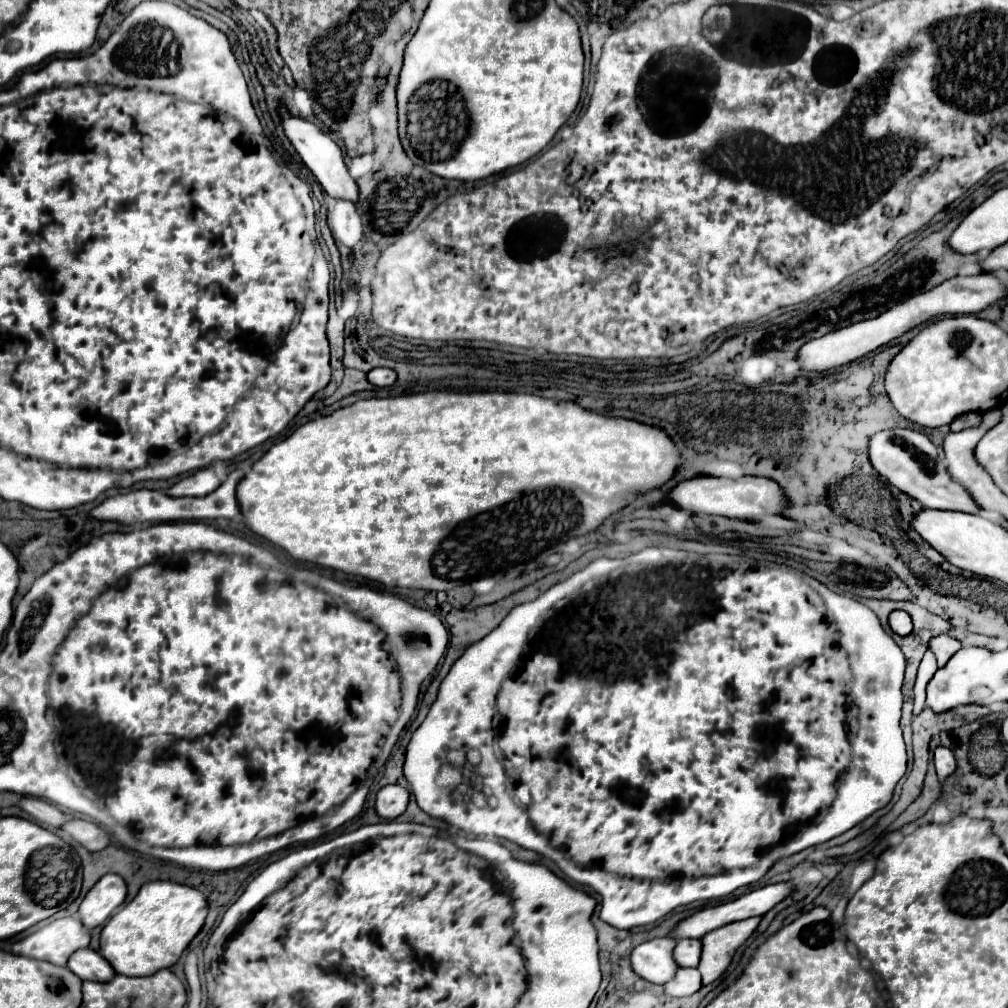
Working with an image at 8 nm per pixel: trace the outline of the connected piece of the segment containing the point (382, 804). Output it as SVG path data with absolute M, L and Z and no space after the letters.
M398 784L384 786L376 796L376 812L378 812L378 816L388 818L388 820L400 816L408 806L408 798L410 798L410 794L408 794L406 788L402 788Z

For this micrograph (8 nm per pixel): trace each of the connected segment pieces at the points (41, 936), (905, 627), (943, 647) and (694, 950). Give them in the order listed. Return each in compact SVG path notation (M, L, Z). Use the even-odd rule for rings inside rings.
M58 918L12 944L12 954L66 966L70 954L90 944L90 930L76 918Z
M894 610L890 614L890 628L894 634L900 634L900 636L906 636L912 632L912 620L906 612L902 610Z
M940 634L940 636L934 636L930 640L928 648L934 652L938 666L944 666L962 648L962 644L956 638L950 638L948 634Z
M682 938L676 946L676 962L682 968L696 968L702 956L702 942L696 938Z

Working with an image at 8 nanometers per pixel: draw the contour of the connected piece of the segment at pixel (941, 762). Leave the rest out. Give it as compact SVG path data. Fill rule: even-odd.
M938 746L936 752L934 752L934 766L936 766L936 774L938 778L946 778L954 772L956 768L956 760L954 760L954 754L944 748L944 746Z

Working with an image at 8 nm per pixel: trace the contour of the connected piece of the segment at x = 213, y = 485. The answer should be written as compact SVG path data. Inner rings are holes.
M204 468L192 476L176 482L166 494L170 494L170 496L206 496L206 494L214 492L218 486L220 486L220 478L214 474L214 470Z

